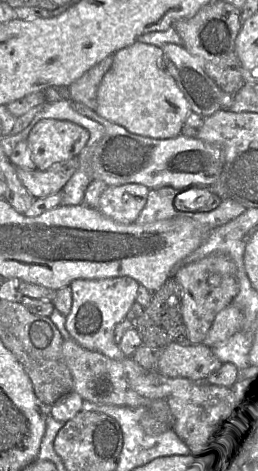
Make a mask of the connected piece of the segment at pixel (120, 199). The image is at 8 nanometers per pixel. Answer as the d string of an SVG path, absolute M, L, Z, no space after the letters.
M135 183L108 186L96 208L116 222L134 223L146 204L149 191L145 185Z

